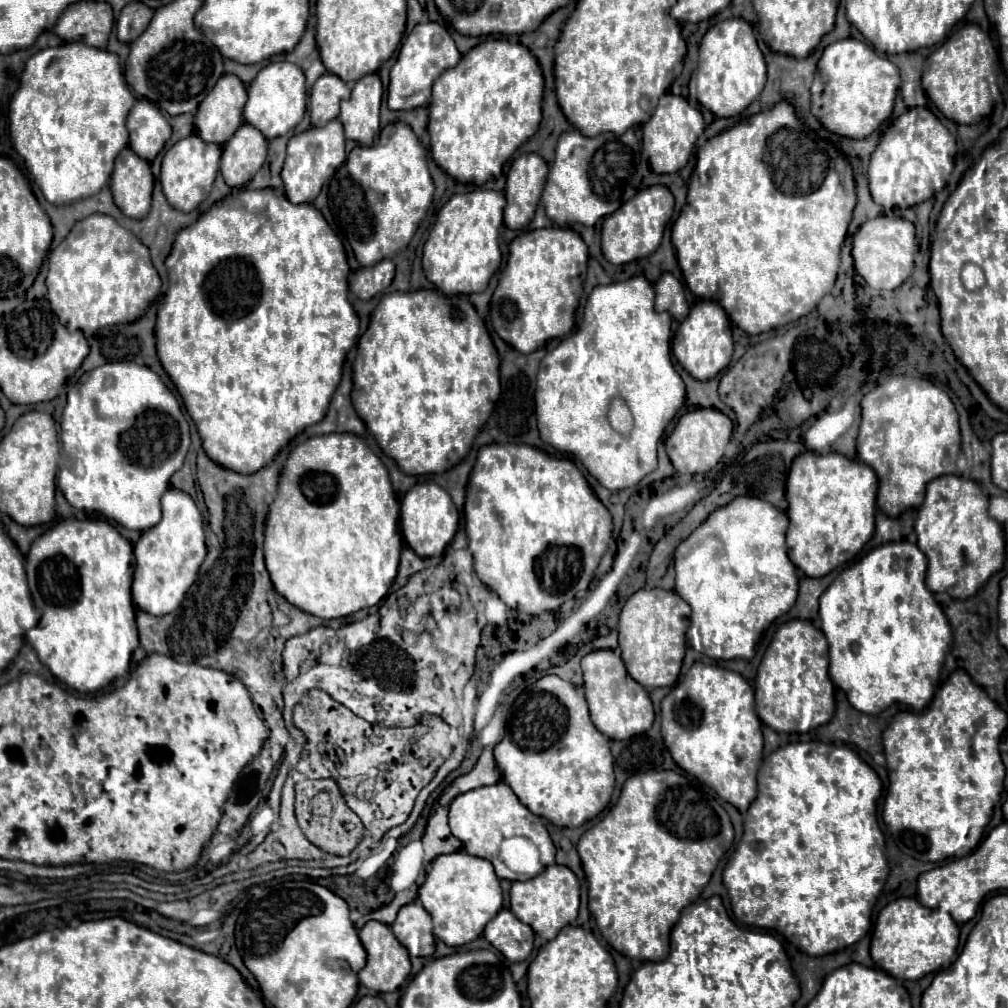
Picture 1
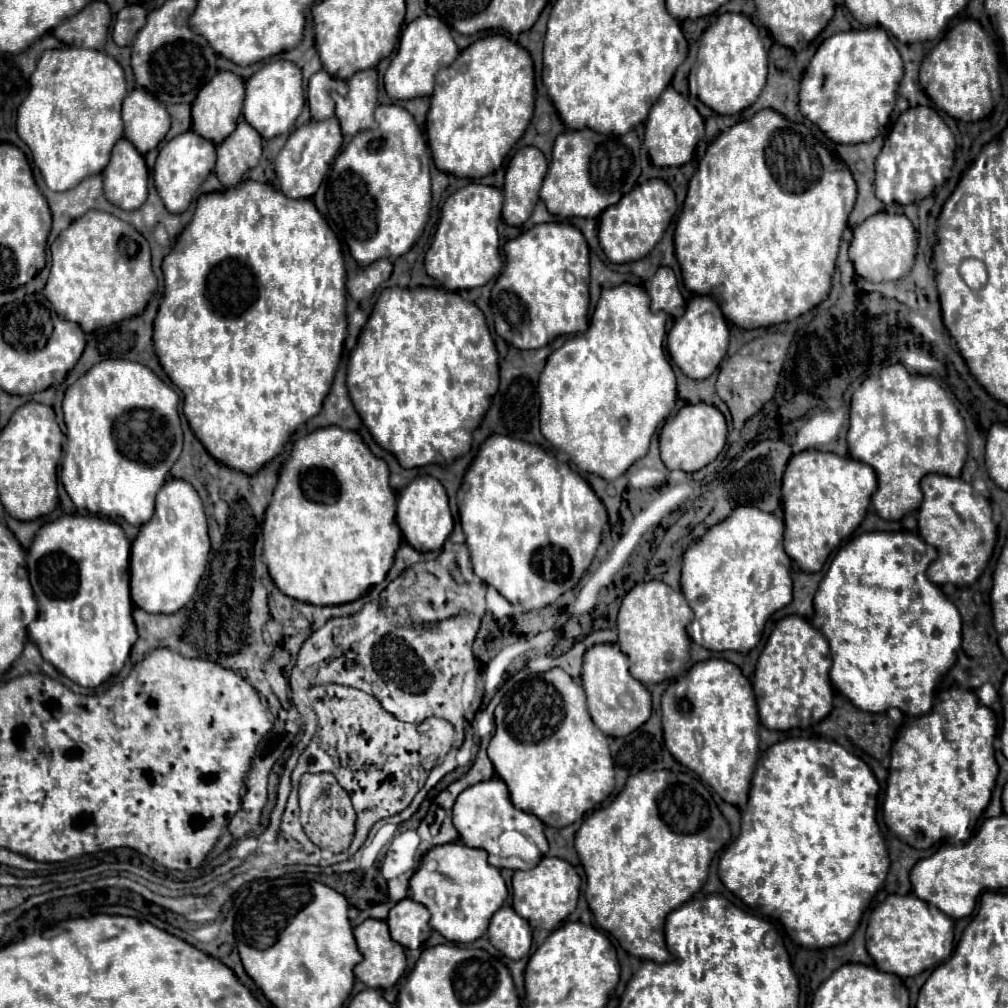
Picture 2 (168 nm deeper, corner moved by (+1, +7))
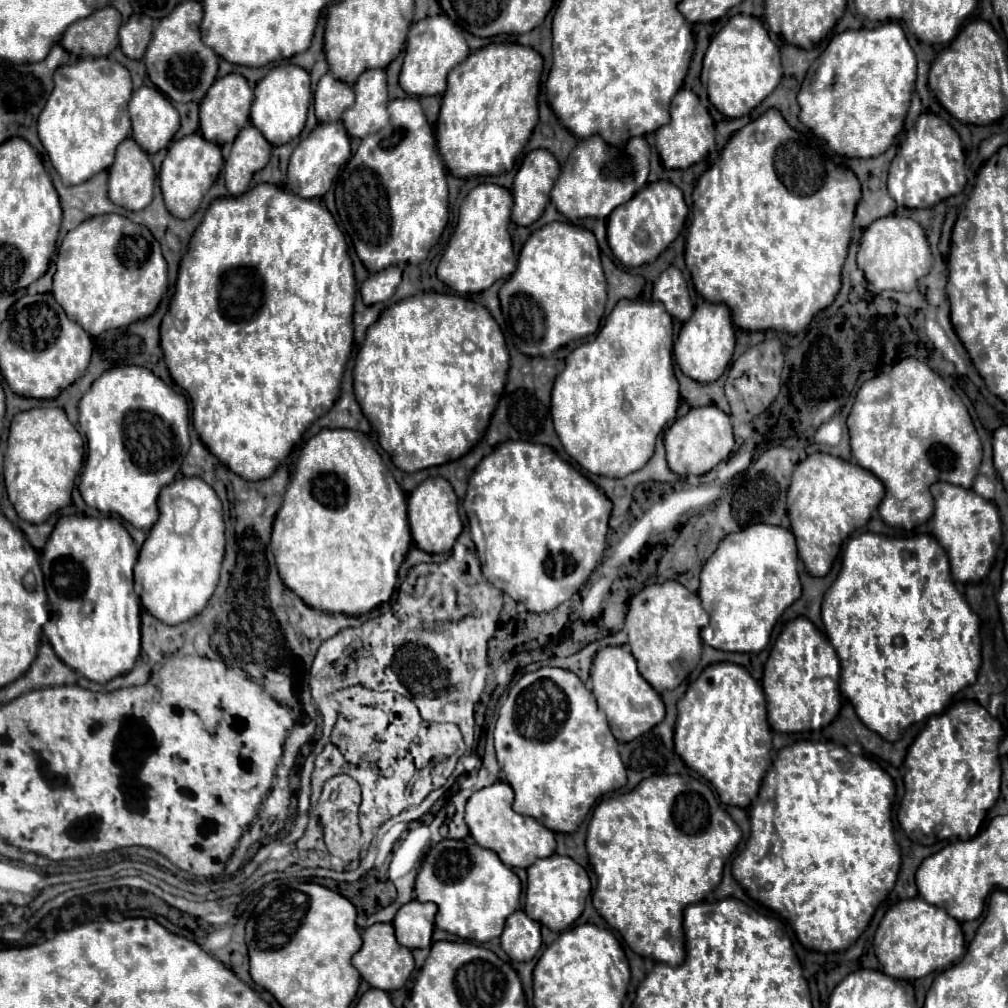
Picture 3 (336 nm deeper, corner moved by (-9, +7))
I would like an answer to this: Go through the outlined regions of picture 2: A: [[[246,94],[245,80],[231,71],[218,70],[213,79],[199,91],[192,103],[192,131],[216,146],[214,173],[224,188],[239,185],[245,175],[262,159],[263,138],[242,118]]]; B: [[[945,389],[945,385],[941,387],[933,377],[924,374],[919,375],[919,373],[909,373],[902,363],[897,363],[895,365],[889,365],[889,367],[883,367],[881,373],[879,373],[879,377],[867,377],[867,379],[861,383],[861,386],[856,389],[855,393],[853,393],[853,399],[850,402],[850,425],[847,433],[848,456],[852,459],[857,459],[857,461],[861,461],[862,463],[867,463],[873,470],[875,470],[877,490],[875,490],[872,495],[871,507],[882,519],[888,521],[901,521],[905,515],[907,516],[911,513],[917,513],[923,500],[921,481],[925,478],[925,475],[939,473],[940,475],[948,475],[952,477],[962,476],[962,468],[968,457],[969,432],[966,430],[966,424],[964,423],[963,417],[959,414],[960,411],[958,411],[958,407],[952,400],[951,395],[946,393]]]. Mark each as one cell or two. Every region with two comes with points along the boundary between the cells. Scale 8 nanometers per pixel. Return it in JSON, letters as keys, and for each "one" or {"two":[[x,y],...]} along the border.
{"A":{"two":[[241,117],[232,132],[216,146]]},"B":"one"}

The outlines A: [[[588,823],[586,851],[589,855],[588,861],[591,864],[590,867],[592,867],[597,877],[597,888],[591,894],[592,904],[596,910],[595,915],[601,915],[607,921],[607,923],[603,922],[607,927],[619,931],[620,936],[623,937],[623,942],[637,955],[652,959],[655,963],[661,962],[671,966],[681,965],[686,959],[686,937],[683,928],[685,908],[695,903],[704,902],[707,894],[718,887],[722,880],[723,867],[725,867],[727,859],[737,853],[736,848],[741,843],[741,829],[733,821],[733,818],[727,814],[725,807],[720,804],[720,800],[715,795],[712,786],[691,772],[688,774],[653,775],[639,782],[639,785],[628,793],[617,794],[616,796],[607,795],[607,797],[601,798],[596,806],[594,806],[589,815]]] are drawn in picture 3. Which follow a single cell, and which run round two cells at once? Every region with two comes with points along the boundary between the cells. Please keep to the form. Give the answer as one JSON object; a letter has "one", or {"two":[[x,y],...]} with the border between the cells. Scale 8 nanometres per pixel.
{"A":"one"}

